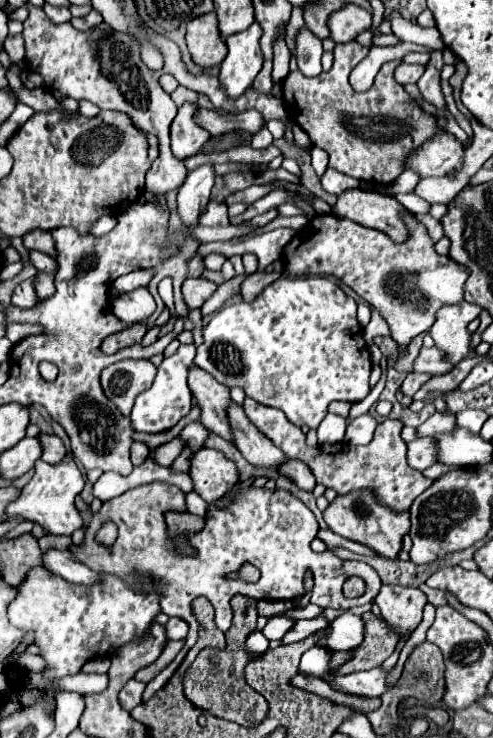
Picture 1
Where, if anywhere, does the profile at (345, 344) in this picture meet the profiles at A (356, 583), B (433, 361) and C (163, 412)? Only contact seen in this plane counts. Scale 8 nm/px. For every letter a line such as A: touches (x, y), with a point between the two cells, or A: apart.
A: apart
B: apart
C: touches (195, 355)

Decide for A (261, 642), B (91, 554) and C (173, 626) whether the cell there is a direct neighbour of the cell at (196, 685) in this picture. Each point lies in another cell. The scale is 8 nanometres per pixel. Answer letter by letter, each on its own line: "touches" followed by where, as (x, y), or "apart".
A: touches (245, 644)
B: touches (231, 607)
C: apart

